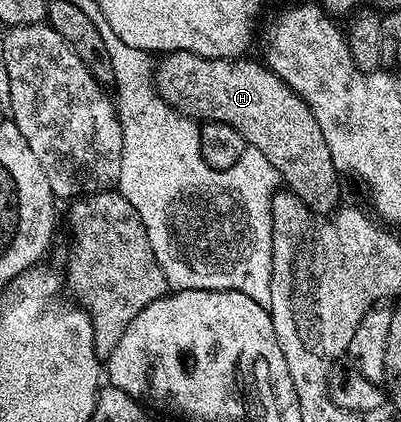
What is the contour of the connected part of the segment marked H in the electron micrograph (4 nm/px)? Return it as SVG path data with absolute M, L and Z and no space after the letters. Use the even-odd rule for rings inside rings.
M173 51L165 54L164 59L155 64L154 78L156 92L181 115L187 115L197 121L210 123L228 123L248 145L266 153L266 161L274 165L276 174L286 184L287 190L294 192L298 198L316 215L325 217L341 206L340 182L342 176L337 171L330 157L330 145L314 121L310 105L290 85L286 85L263 62L255 63L252 57L239 59L207 59L194 53Z

